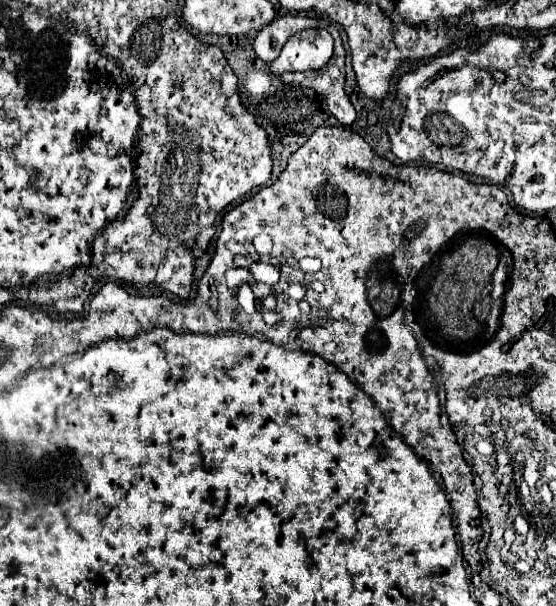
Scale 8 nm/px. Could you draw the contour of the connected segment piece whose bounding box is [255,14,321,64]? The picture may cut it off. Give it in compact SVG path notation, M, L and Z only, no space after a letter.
M285 14L285 16L277 16L271 24L267 24L265 28L259 30L257 38L255 38L255 56L261 58L265 64L267 60L275 60L283 48L283 44L299 30L305 28L313 28L313 26L321 26L321 22L317 18L309 18L309 16L299 16L299 14Z

